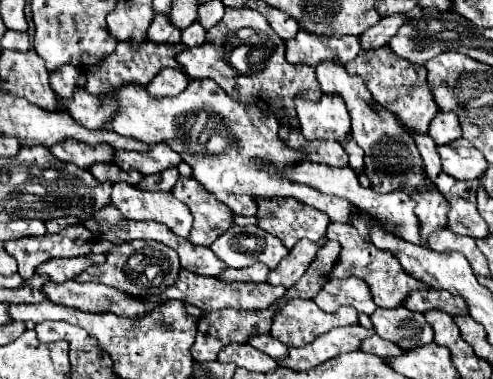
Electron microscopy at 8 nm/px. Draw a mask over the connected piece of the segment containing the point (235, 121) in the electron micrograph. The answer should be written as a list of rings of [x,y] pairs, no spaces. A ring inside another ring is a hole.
[[[189,81],[185,91],[177,97],[151,97],[143,85],[121,85],[111,93],[111,97],[117,101],[117,111],[113,119],[101,129],[133,137],[143,143],[167,143],[191,167],[193,177],[209,193],[223,201],[235,215],[255,215],[257,201],[263,197],[293,197],[327,213],[331,221],[341,223],[351,223],[351,217],[359,213],[359,209],[347,199],[323,195],[313,187],[287,179],[283,175],[283,169],[303,163],[305,153],[287,147],[287,143],[279,139],[279,119],[275,117],[275,113],[267,113],[267,109],[263,109],[261,105],[247,105],[243,101],[231,99],[227,93],[223,93],[223,89],[219,89],[219,85],[215,85],[215,81]],[[203,111],[209,111],[205,129]],[[211,135],[223,135],[227,139],[227,145],[221,153],[205,151],[205,141]],[[255,159],[273,165],[275,173],[269,173],[265,167],[255,165]]]

